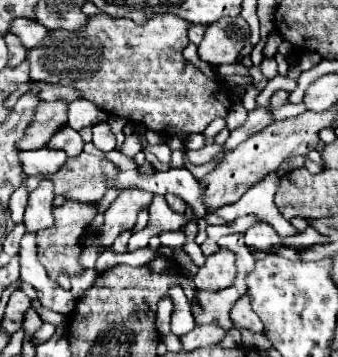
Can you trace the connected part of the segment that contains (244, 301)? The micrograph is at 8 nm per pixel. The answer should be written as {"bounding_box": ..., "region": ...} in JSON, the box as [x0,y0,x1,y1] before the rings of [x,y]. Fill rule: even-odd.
{"bounding_box":[231,294,263,332],"region":[[[245,294],[243,298],[239,298],[239,302],[231,308],[231,320],[233,320],[239,328],[249,328],[251,332],[263,332],[263,324],[261,324],[261,322],[253,322],[249,294]]]}

